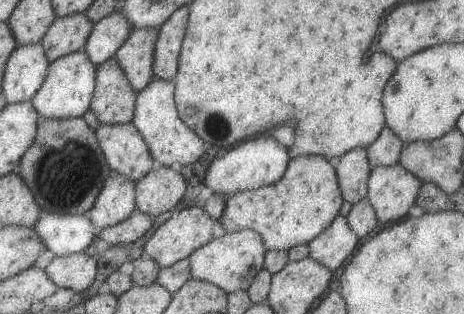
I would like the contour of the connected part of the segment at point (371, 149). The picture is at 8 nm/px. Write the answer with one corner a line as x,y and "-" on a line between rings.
383,127
378,137
365,148
370,168
386,167
397,163
403,145
391,130

